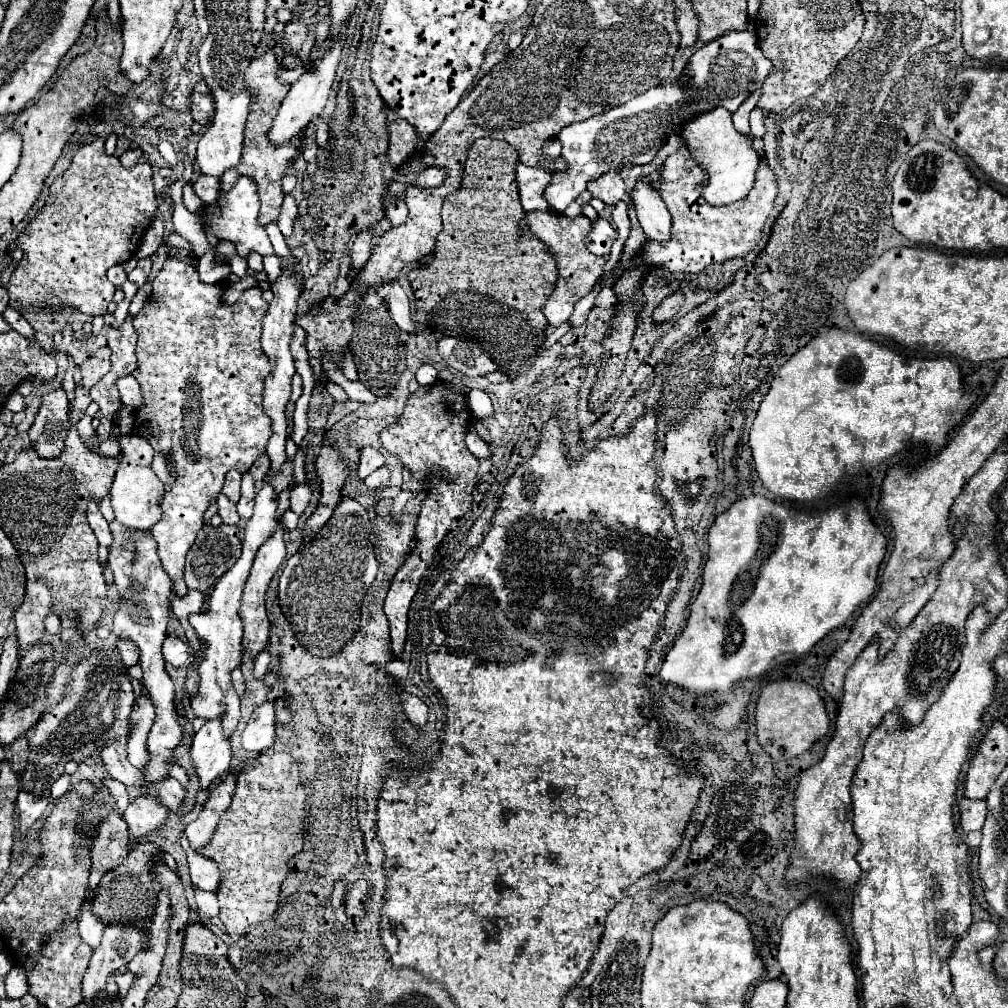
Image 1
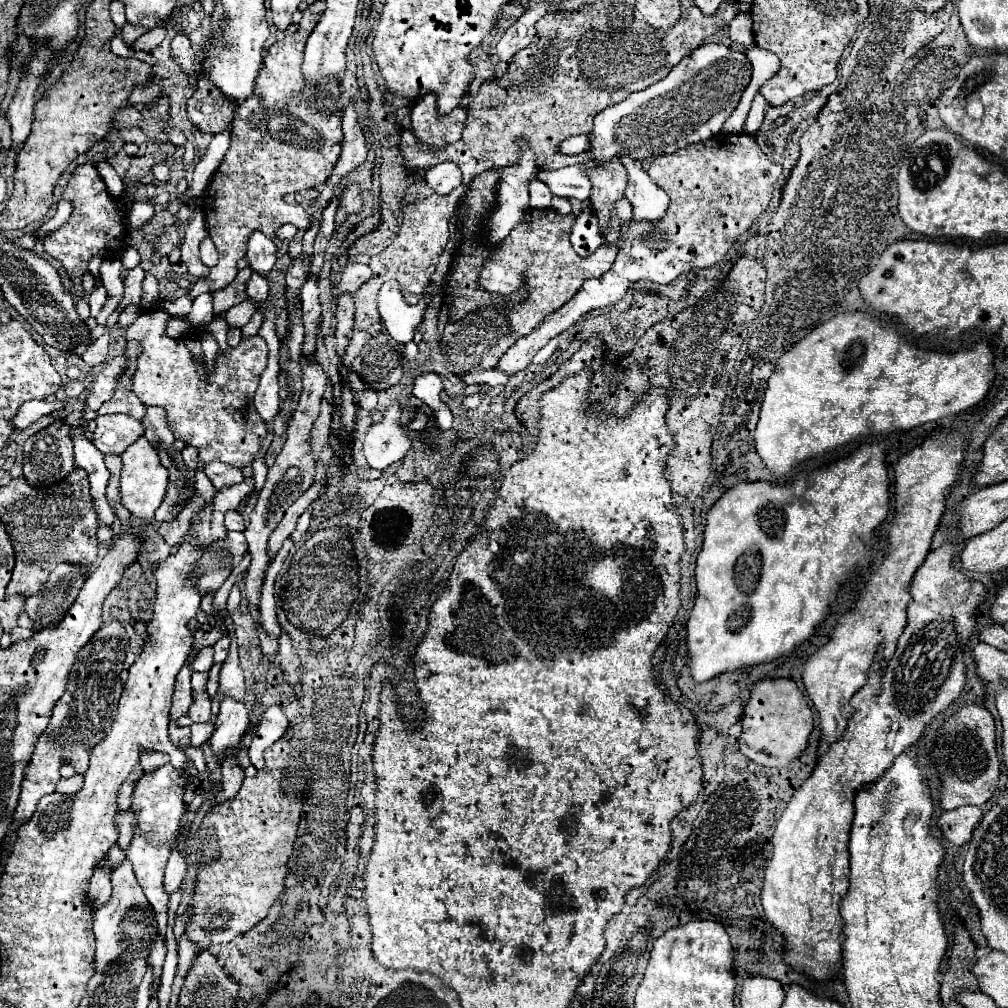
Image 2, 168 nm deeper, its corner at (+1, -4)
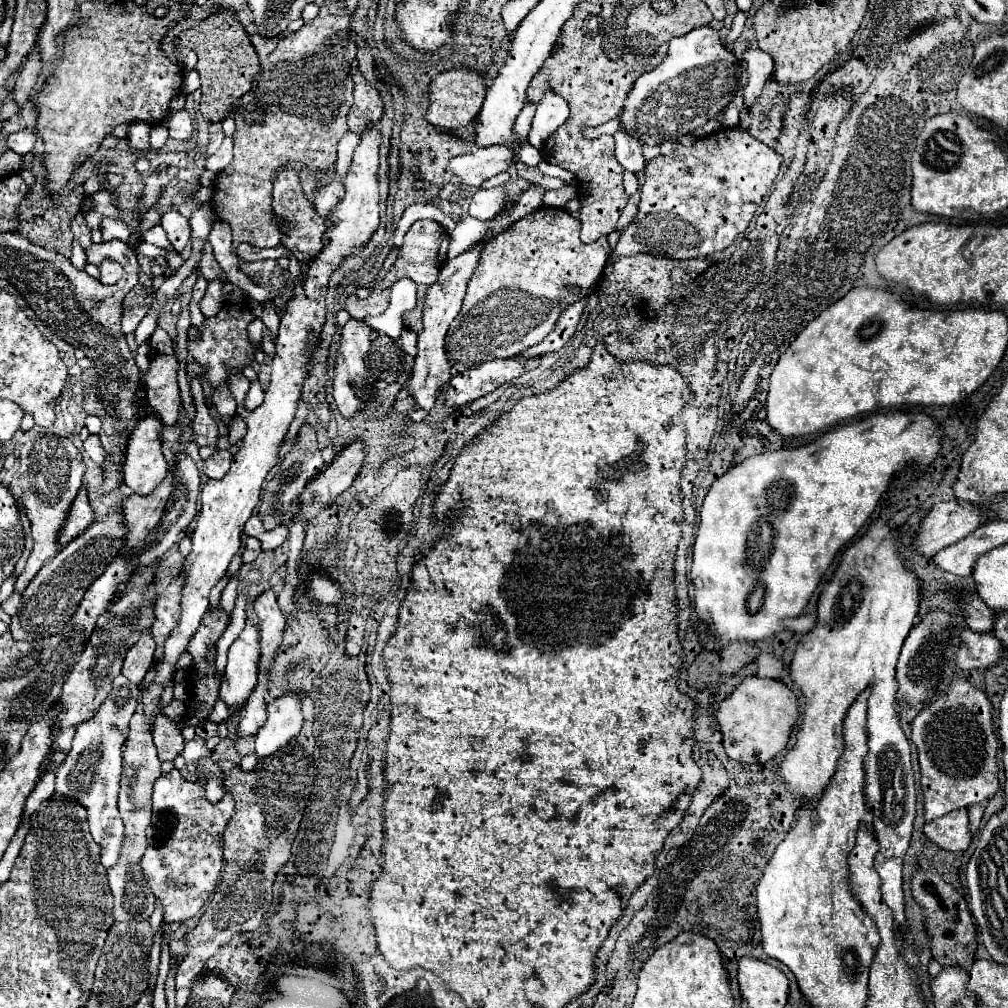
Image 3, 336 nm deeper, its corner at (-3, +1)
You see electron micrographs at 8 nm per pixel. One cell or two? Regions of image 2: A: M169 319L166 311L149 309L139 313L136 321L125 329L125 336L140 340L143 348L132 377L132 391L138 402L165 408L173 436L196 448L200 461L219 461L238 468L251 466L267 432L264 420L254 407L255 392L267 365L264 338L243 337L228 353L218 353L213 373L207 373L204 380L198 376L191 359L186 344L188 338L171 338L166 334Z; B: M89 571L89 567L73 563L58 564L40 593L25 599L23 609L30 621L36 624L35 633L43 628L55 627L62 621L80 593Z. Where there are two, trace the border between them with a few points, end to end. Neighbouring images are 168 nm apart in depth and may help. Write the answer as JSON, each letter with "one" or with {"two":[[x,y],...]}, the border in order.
{"A":"one","B":"one"}

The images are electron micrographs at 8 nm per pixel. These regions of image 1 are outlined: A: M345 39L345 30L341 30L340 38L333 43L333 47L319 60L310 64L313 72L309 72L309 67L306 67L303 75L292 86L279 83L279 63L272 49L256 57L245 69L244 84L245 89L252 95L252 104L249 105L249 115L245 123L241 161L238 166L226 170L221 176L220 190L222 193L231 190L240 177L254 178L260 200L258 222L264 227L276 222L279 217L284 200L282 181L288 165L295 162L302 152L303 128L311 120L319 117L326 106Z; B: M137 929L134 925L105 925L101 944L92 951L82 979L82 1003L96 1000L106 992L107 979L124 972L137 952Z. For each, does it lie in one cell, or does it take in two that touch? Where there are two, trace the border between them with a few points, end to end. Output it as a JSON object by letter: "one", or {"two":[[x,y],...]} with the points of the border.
{"A":{"two":[[290,86],[265,134],[268,141],[277,146],[301,133]]},"B":"one"}

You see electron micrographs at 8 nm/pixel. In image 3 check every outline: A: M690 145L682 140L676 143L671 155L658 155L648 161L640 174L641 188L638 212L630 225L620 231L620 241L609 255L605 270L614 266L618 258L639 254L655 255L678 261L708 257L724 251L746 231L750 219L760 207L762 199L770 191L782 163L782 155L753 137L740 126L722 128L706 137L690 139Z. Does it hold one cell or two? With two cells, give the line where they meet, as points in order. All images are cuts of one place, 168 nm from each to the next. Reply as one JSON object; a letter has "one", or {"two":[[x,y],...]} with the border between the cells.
{"A":"one"}

